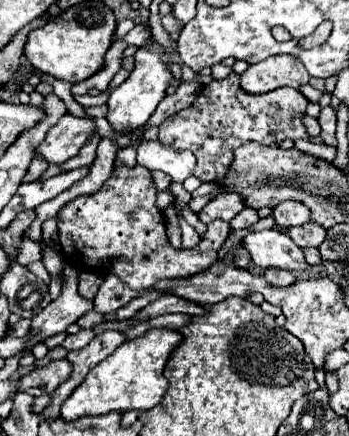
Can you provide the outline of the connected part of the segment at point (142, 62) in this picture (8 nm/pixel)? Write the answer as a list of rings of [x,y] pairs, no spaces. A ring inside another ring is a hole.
[[[152,43],[152,45],[146,45],[146,47],[140,47],[138,53],[134,55],[136,59],[136,69],[130,73],[130,77],[120,85],[116,87],[110,97],[108,97],[108,113],[106,113],[106,119],[110,123],[110,127],[114,129],[114,133],[118,135],[126,135],[128,131],[144,125],[150,115],[156,111],[158,103],[164,99],[164,91],[168,89],[168,81],[172,79],[172,73],[168,71],[168,65],[164,63],[170,63],[170,57],[164,53],[164,49],[158,45],[158,43]]]

